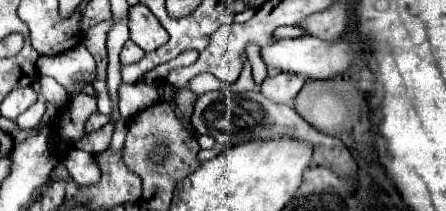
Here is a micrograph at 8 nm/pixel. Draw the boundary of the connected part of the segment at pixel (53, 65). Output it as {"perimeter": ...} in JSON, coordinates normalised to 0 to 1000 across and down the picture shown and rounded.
{"perimeter":[[[175,204],[161,223],[161,242],[143,242],[135,261],[90,270],[81,318],[90,355],[117,355],[148,422],[152,479],[184,441],[188,403],[202,403],[220,374],[211,261],[188,204]]]}

